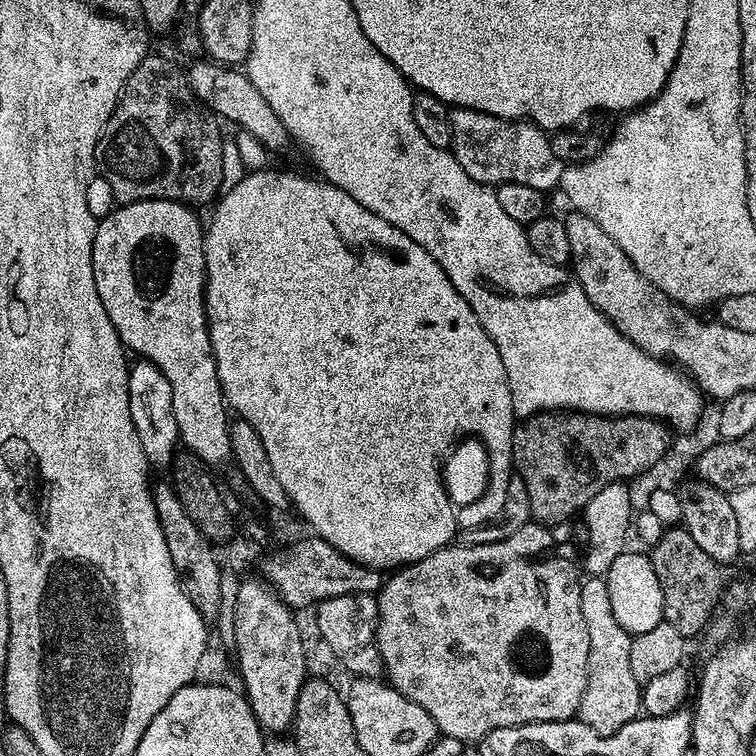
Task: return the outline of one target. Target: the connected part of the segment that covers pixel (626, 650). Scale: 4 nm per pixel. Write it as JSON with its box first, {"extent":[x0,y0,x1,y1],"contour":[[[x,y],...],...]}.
{"extent":[578,574,642,736],"contour":[[[592,574],[587,578],[589,580],[580,580],[580,601],[586,634],[590,637],[590,658],[578,719],[599,736],[613,736],[622,730],[622,726],[641,715],[642,686],[634,678],[634,670],[630,670],[632,637],[626,630],[622,630],[622,626],[618,626],[618,618],[614,618],[607,579],[600,574]]]}

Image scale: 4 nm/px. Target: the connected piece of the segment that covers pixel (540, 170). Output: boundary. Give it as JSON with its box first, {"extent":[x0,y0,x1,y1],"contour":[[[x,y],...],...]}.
{"extent":[450,108,566,194],"contour":[[[452,108],[450,113],[452,129],[456,132],[456,142],[455,144],[451,145],[450,151],[460,152],[460,158],[458,160],[464,160],[462,170],[466,170],[466,174],[472,172],[470,178],[474,178],[478,182],[482,182],[483,184],[487,184],[489,186],[511,183],[528,184],[534,190],[538,190],[539,192],[543,192],[545,194],[551,193],[550,192],[551,188],[555,189],[557,185],[559,185],[560,179],[562,178],[562,174],[564,173],[566,166],[554,154],[549,133],[545,132],[543,128],[538,128],[534,124],[529,124],[527,122],[521,122],[518,120],[499,120],[497,116],[491,116],[490,114],[486,114],[485,112],[472,112],[468,108]]]}

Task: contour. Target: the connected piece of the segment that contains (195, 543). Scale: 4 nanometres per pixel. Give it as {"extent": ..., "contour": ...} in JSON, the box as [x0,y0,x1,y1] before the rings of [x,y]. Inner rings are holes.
{"extent":[153,482,221,619],"contour":[[[164,482],[164,484],[153,487],[153,500],[171,561],[174,562],[175,570],[180,576],[180,583],[185,594],[204,619],[215,619],[221,606],[221,572],[214,560],[213,543],[208,541],[200,528],[191,521],[169,483]]]}

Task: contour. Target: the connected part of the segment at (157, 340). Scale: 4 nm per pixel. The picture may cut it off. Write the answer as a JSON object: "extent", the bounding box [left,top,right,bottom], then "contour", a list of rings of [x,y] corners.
{"extent":[92,200,232,466],"contour":[[[139,200],[133,204],[121,204],[113,207],[111,214],[99,221],[94,234],[94,246],[92,247],[92,265],[94,266],[94,286],[98,286],[98,298],[102,298],[102,306],[106,306],[106,314],[110,314],[110,322],[114,322],[114,328],[121,344],[129,353],[137,352],[137,357],[154,362],[162,374],[170,382],[170,390],[174,390],[174,414],[178,418],[178,430],[183,447],[194,453],[199,460],[203,460],[209,466],[217,466],[232,454],[232,434],[228,416],[230,409],[224,399],[224,391],[218,378],[218,366],[214,362],[214,350],[208,333],[208,319],[204,309],[204,234],[205,225],[195,216],[193,209],[179,200]]]}

